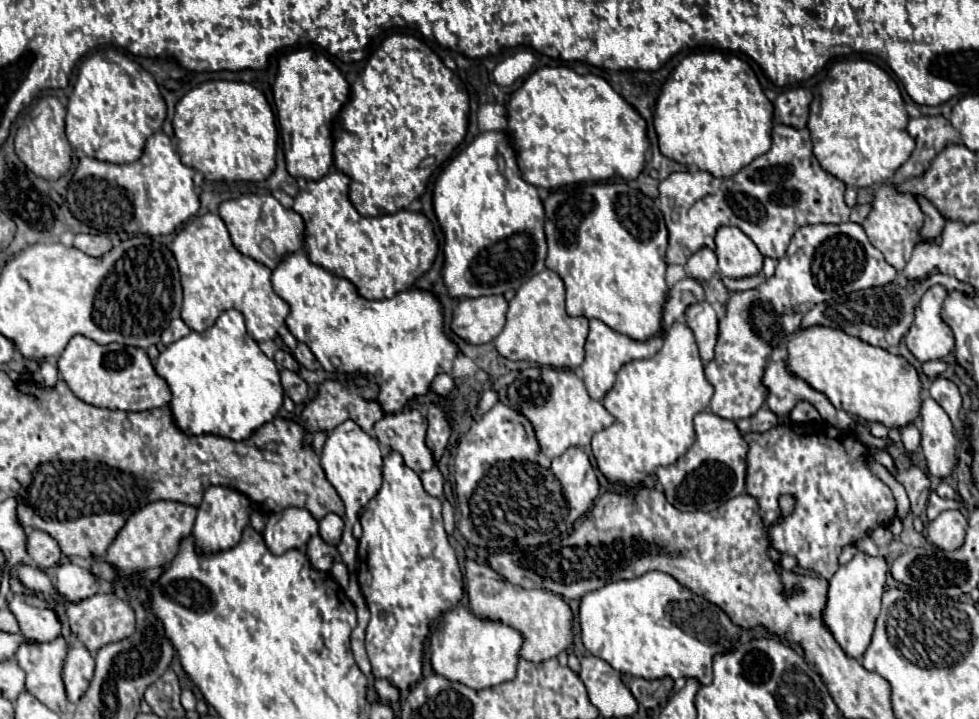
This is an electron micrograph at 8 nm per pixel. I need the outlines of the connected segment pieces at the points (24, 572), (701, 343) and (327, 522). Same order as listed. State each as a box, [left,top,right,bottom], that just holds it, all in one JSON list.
[[18,566,56,600],[686,306,718,362],[320,514,344,546]]

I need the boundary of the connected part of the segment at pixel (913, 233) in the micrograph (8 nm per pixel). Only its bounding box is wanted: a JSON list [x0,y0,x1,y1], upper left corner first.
[862,184,924,270]

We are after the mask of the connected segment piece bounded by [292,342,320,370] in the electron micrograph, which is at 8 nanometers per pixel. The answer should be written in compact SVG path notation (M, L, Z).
M300 342L292 354L294 354L294 358L298 360L300 366L304 366L304 368L308 368L308 370L320 370L320 362L314 358L312 350L310 350L306 344Z

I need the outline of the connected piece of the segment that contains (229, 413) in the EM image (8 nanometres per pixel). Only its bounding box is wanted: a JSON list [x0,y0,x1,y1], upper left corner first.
[154,310,284,442]

